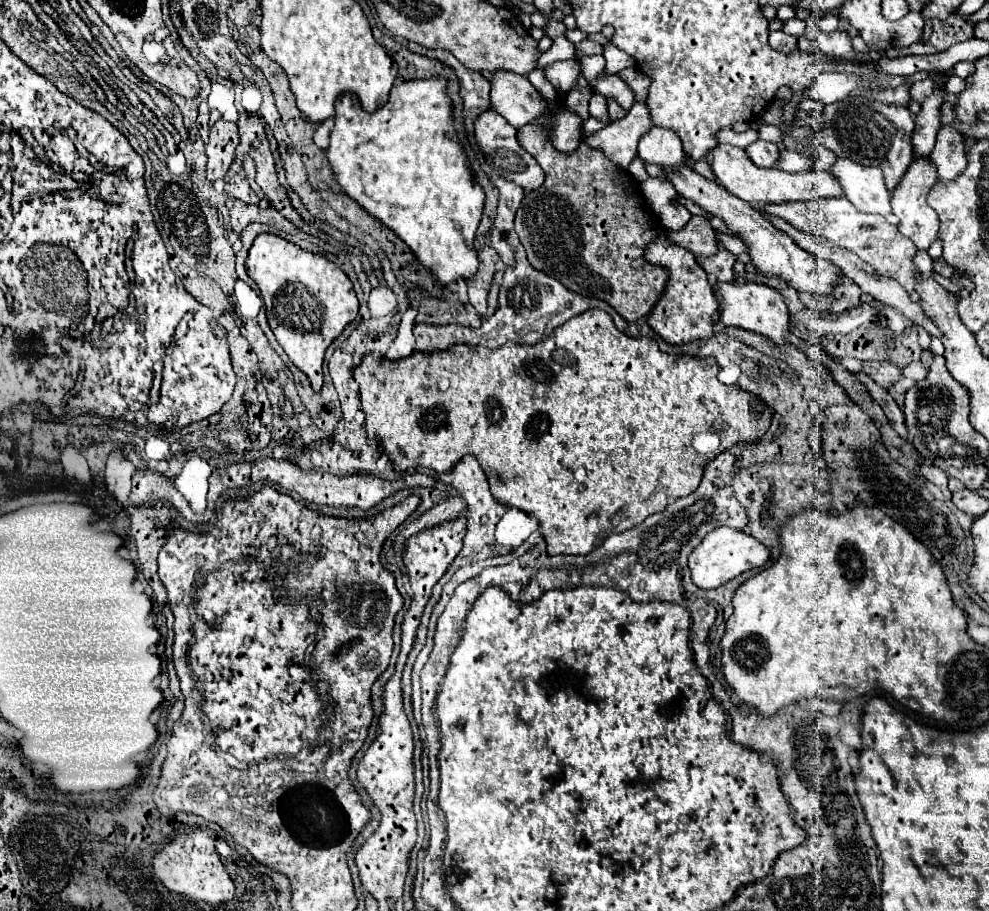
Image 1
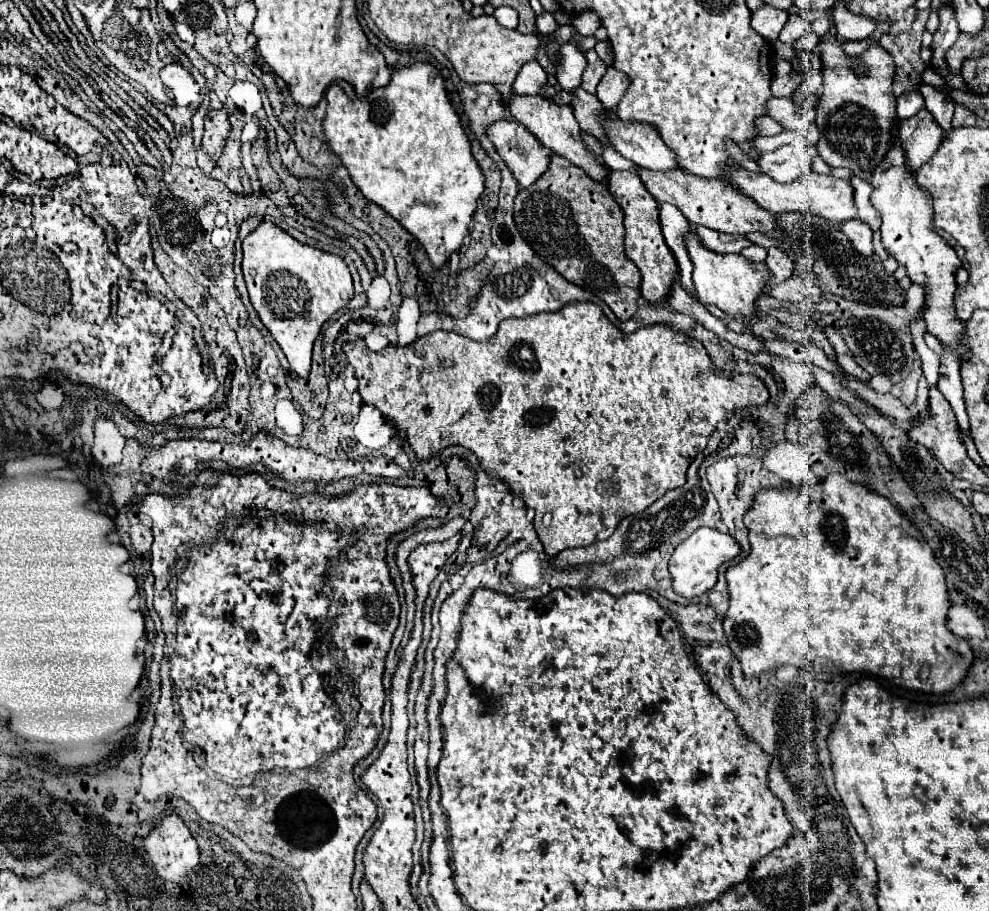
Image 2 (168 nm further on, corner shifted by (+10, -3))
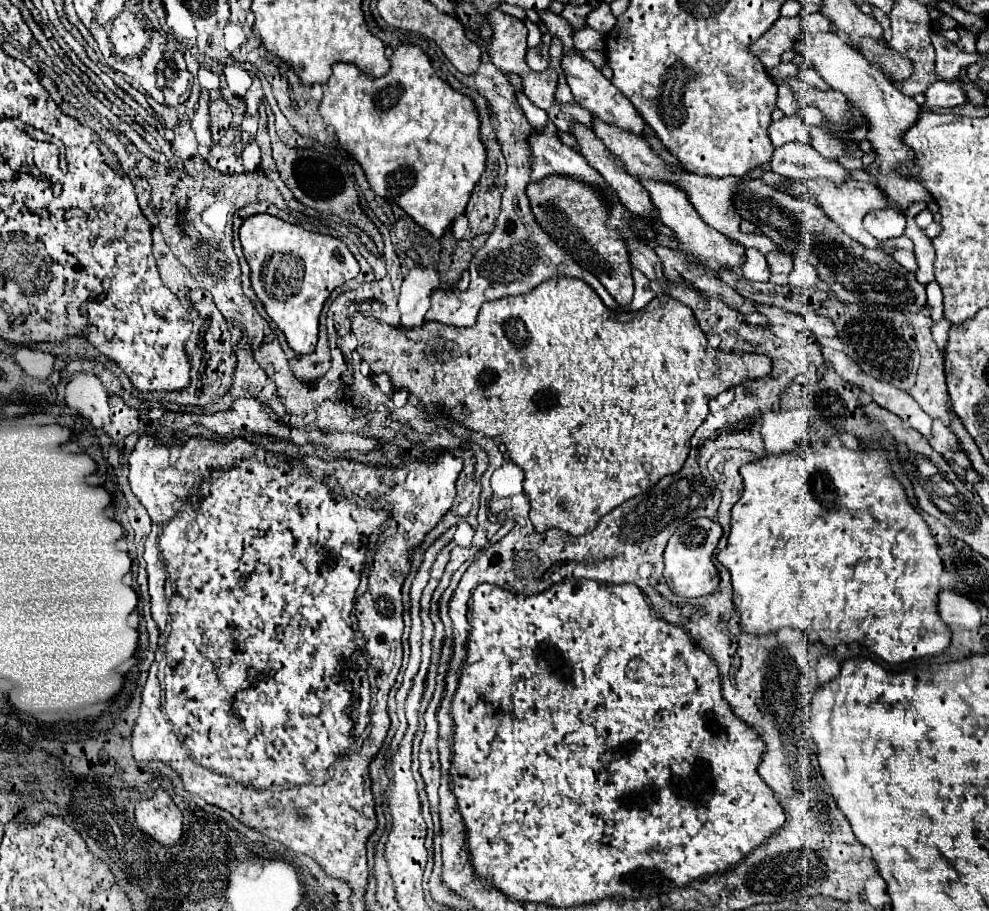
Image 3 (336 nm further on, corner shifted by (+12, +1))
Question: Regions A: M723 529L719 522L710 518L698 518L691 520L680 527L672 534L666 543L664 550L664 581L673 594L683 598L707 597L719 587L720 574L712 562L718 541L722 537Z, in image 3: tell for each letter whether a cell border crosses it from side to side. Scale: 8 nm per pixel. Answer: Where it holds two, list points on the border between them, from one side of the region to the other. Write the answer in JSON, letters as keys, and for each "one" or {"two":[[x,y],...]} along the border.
{"A":"one"}

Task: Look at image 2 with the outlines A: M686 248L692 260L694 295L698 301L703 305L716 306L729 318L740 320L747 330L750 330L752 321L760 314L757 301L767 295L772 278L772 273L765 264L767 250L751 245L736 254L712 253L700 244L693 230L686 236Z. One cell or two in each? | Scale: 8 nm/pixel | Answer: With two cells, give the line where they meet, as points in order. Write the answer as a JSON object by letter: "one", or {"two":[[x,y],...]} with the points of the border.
{"A":{"two":[[738,253],[748,259],[764,263]]}}

